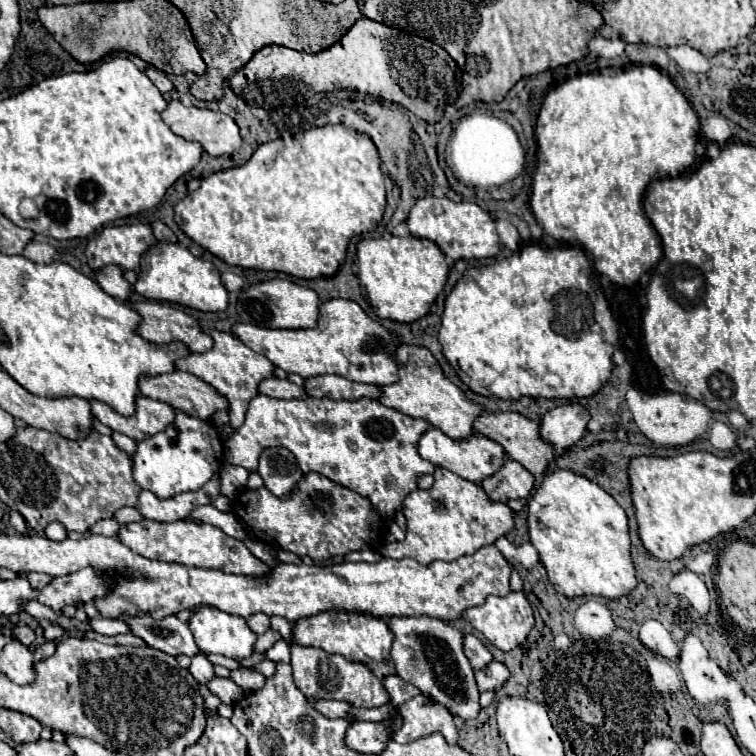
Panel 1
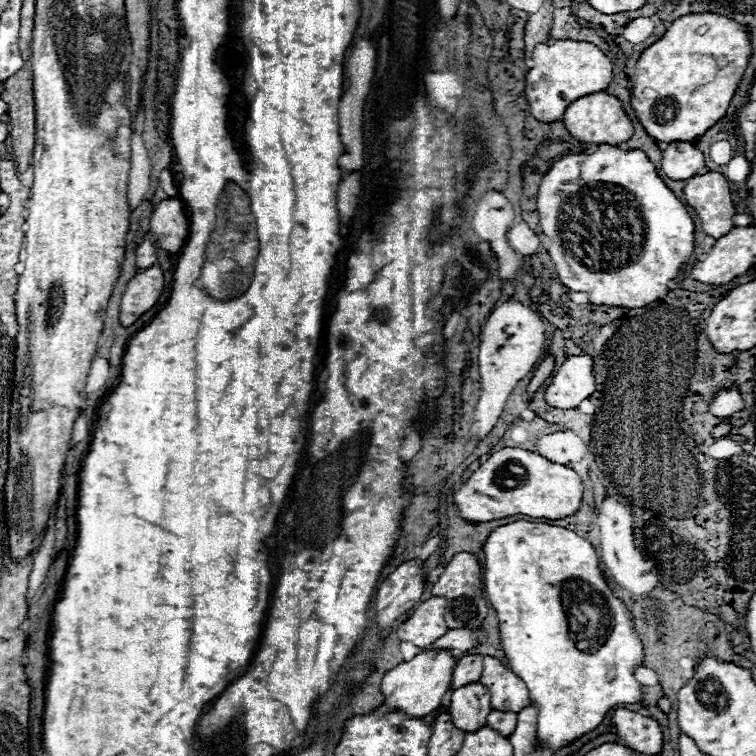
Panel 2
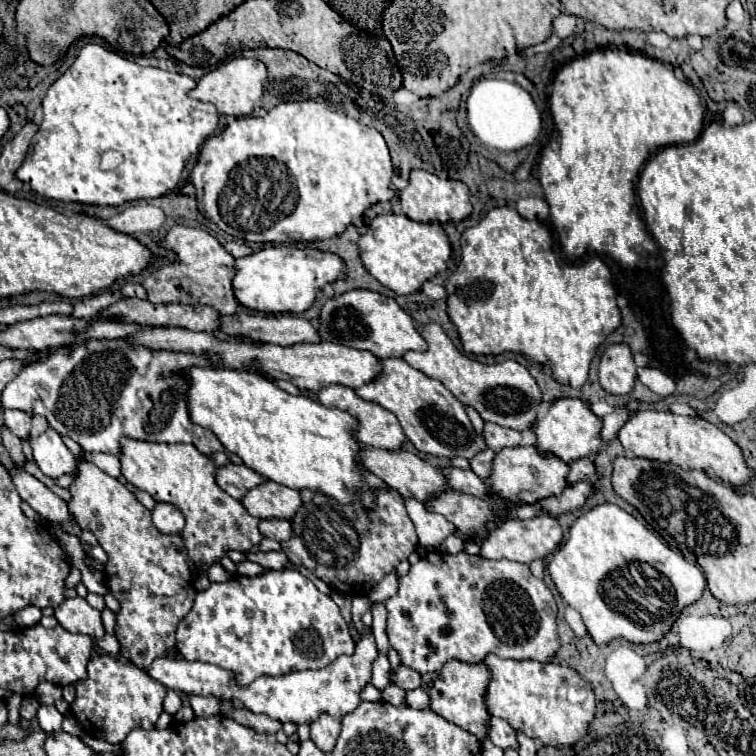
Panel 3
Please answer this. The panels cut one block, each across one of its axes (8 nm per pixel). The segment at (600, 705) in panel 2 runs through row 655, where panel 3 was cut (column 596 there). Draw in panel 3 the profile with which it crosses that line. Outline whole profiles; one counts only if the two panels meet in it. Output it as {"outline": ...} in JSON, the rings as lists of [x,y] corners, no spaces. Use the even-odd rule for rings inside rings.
{"outline":[[[608,502],[594,506],[574,520],[568,540],[552,554],[548,572],[562,600],[580,612],[588,634],[598,646],[604,646],[614,638],[624,638],[634,644],[660,640],[670,630],[682,608],[696,602],[706,586],[706,578],[696,564],[686,562],[680,552],[674,552],[664,540],[656,538],[632,514]]]}

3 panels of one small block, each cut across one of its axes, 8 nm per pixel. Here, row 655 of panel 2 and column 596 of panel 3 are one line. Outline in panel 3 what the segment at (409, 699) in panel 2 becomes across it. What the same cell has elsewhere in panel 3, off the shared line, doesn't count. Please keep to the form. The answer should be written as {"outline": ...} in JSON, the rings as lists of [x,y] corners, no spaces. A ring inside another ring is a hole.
{"outline":[[[560,398],[560,400],[552,402],[546,416],[538,418],[534,424],[536,450],[544,456],[546,454],[556,456],[556,458],[564,460],[566,464],[570,464],[572,460],[584,458],[584,456],[600,450],[600,446],[602,446],[600,426],[602,426],[602,422],[600,422],[600,418],[596,418],[592,414],[592,410],[588,408],[588,402],[582,402],[578,398]]]}

